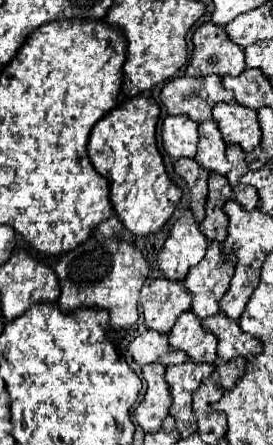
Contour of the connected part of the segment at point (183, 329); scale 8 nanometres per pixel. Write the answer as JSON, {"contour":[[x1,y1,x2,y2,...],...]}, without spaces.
{"contour":[[186,311,176,319,176,325,170,331,172,347,178,347,190,355,192,361,216,361,216,335,202,327,202,321,196,313]]}

